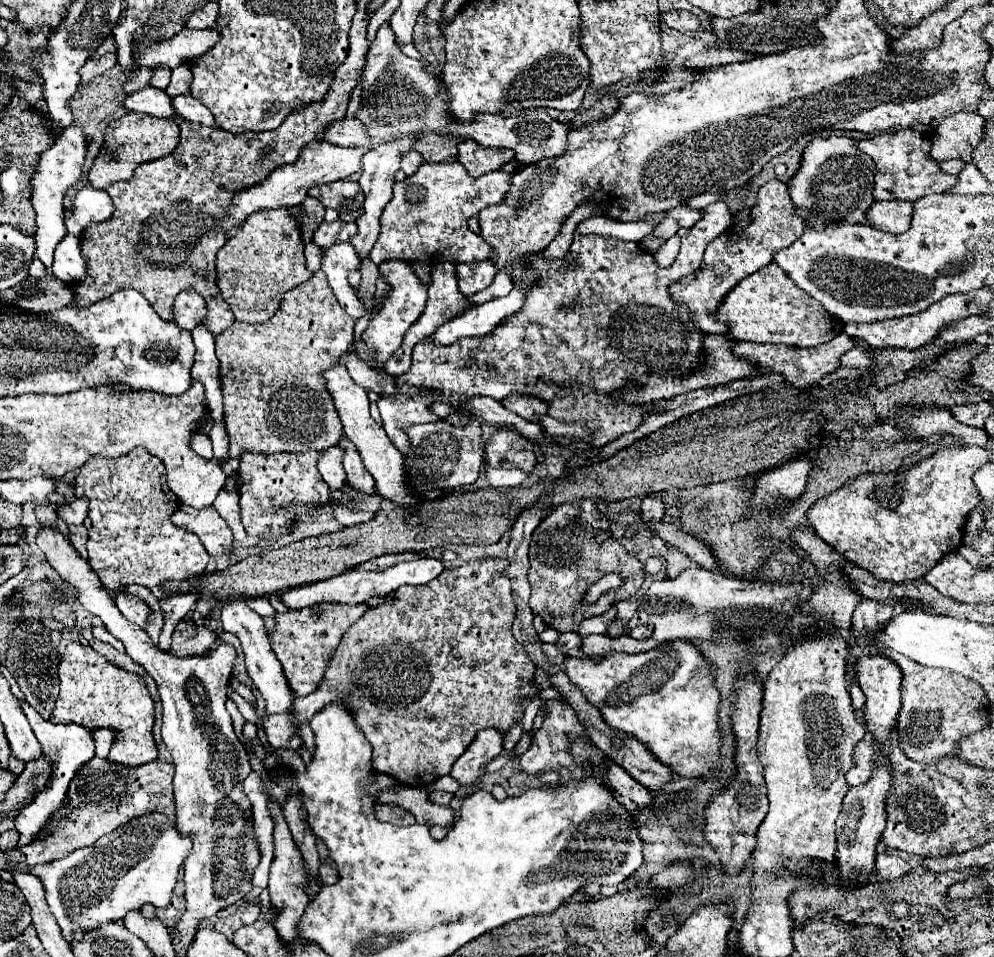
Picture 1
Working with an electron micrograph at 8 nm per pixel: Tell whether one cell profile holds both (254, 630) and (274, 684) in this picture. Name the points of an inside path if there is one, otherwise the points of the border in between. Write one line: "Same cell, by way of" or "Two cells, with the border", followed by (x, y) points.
Same cell, by way of (264, 658)

